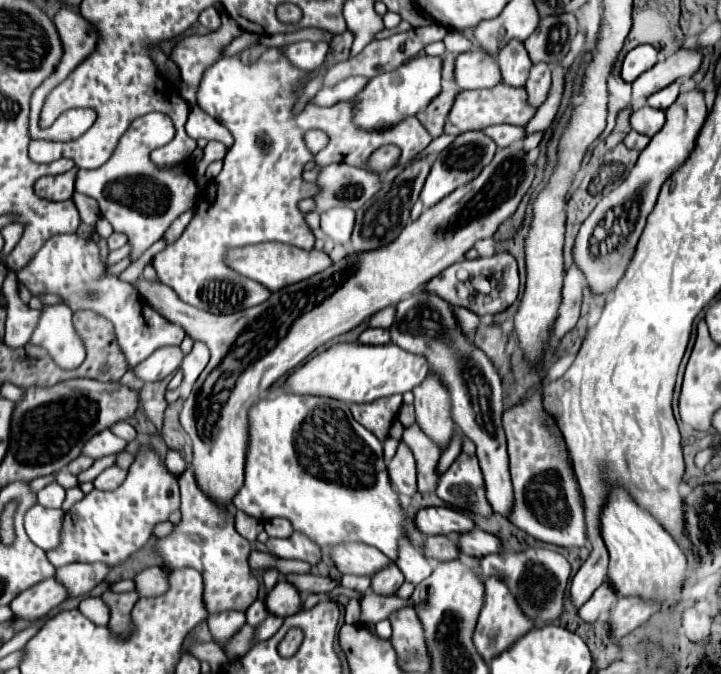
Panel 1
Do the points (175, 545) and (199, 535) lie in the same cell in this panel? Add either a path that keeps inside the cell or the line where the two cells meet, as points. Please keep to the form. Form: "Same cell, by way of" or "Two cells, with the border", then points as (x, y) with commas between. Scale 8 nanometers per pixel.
Same cell, by way of (187, 538)

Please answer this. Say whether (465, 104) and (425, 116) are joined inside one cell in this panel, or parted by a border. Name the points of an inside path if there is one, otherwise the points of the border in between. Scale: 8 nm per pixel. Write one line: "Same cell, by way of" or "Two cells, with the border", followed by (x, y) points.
Two cells, with the border (443, 134), (446, 117), (448, 117), (448, 115), (450, 114), (450, 109), (453, 109), (454, 101), (458, 91)

